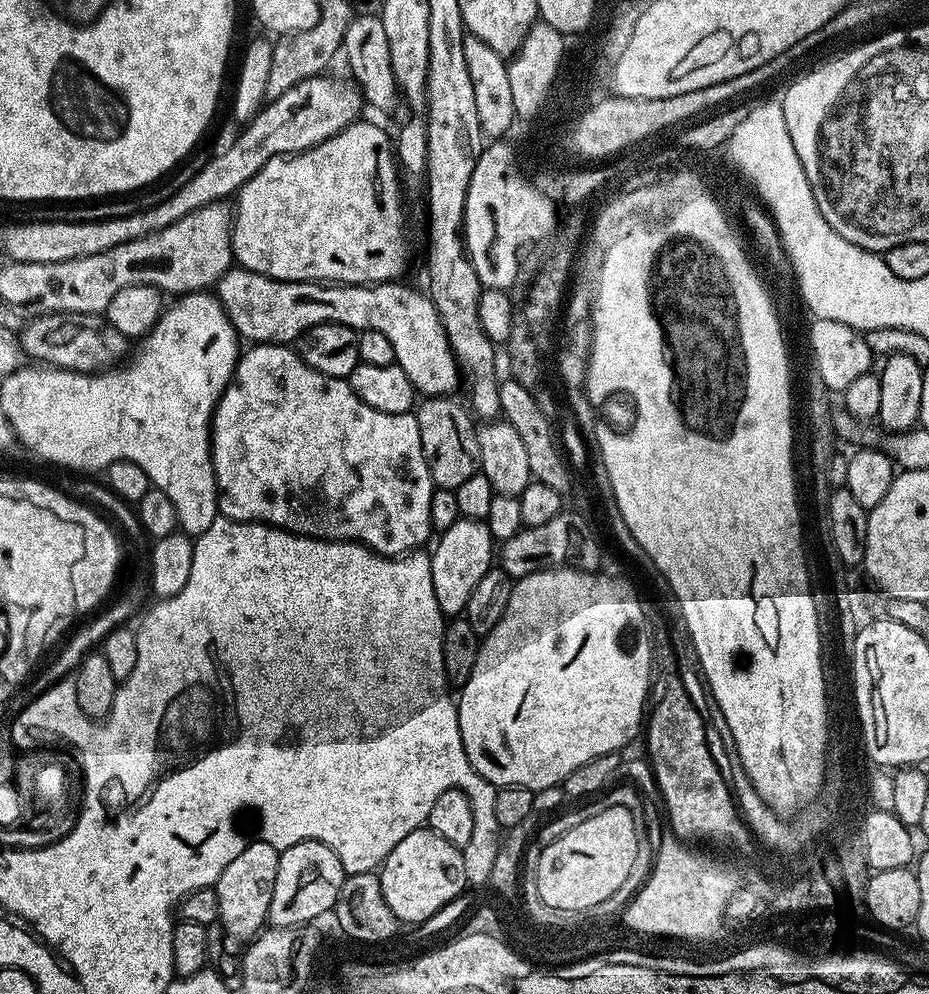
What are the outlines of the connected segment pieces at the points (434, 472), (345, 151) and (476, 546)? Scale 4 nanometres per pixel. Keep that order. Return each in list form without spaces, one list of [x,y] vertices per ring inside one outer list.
[[[451,395],[429,396],[415,405],[414,415],[418,422],[418,434],[422,434],[422,454],[426,454],[426,466],[430,470],[433,485],[455,490],[462,486],[480,467],[477,425],[463,403]]]
[[[357,122],[343,128],[338,134],[326,138],[318,146],[305,152],[297,152],[290,156],[275,156],[254,178],[250,178],[240,188],[234,200],[232,218],[232,254],[235,263],[241,268],[248,268],[263,276],[275,280],[303,280],[305,282],[331,282],[334,284],[382,284],[395,281],[404,272],[408,264],[408,236],[404,233],[404,196],[400,193],[402,172],[398,167],[394,140],[387,136],[376,124]]]
[[[462,518],[454,522],[450,530],[439,533],[435,544],[436,549],[431,549],[430,552],[434,598],[438,598],[438,606],[444,617],[456,618],[463,613],[464,607],[470,602],[470,594],[474,594],[474,586],[478,586],[478,578],[482,578],[482,574],[486,574],[489,568],[493,567],[494,541],[483,519]]]

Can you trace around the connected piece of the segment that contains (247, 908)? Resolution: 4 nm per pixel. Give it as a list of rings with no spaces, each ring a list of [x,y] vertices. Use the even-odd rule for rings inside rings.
[[[253,839],[244,847],[242,854],[238,854],[238,858],[222,870],[214,887],[218,894],[218,924],[225,937],[233,936],[236,940],[248,942],[259,936],[268,924],[270,898],[274,894],[274,878],[278,878],[280,854],[281,849]]]

